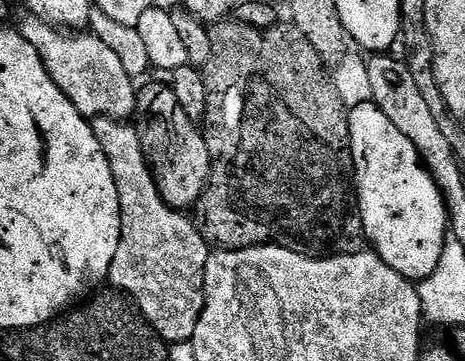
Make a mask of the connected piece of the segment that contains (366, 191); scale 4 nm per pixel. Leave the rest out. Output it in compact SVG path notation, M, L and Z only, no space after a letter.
M374 102L350 107L347 119L351 137L351 164L355 172L355 188L359 195L359 211L370 249L379 255L381 261L389 264L393 272L418 284L424 278L433 276L449 237L445 200L433 176L420 160L417 148L409 144L409 140L405 140L405 135L393 125L393 120L389 120L389 116L385 116L385 112L381 112L381 108L377 108Z

